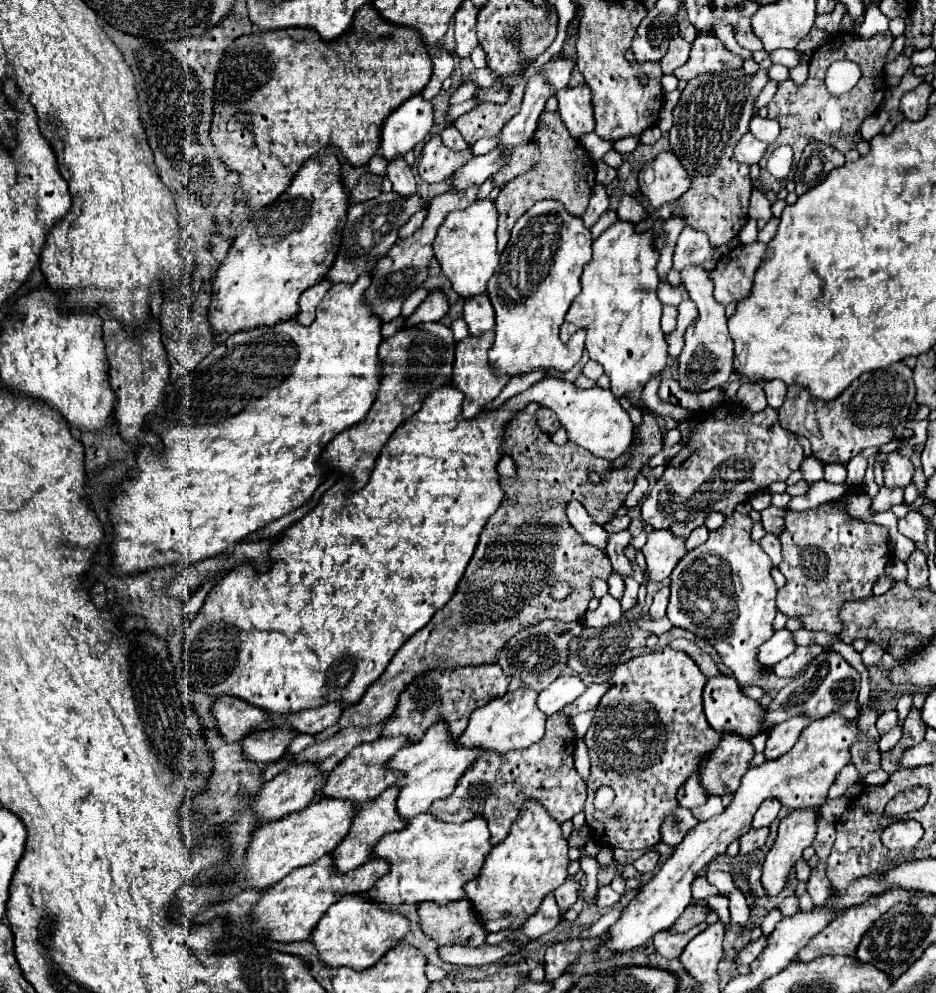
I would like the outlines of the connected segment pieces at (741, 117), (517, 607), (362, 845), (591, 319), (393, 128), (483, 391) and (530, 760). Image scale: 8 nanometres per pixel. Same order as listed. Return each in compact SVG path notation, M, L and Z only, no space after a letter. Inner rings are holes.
M738 70L738 78L692 78L672 112L670 148L692 180L690 190L680 198L680 206L686 212L686 224L706 232L710 246L728 244L738 236L748 218L752 180L748 176L748 166L736 162L734 148L748 132L754 102L766 82L766 70L758 70L754 76Z
M650 412L644 414L640 442L632 444L630 450L634 456L628 460L626 468L610 470L608 460L592 456L574 442L556 446L544 432L540 432L534 416L514 414L504 430L502 452L514 458L516 476L500 476L504 500L484 526L476 552L454 598L396 652L384 674L366 690L362 700L344 708L338 726L348 728L350 724L356 728L368 728L384 722L396 706L396 694L400 694L406 682L412 682L412 678L424 670L436 666L494 664L498 652L520 630L548 618L564 622L580 620L594 596L590 582L594 578L606 580L612 574L612 564L602 550L586 544L568 524L566 504L576 498L596 524L606 524L624 504L640 468L662 450L662 434L654 418L656 416ZM590 472L598 472L602 482L592 484ZM558 580L566 580L574 588L562 602L550 598L550 584Z
M390 786L388 790L384 790L378 798L374 798L372 802L366 802L362 806L362 810L354 816L348 834L344 836L344 840L340 842L340 846L336 846L332 850L332 860L334 860L334 868L344 874L350 872L354 868L358 868L360 864L366 864L370 858L370 850L372 846L386 834L390 832L398 832L406 826L406 822L400 822L400 818L396 818L396 786Z
M618 220L612 224L594 244L592 244L592 260L584 266L580 276L582 292L572 302L564 324L560 326L560 340L568 342L570 336L584 328L586 330L586 350L590 360L598 362L604 368L604 374L610 378L610 390L616 398L628 398L632 406L640 410L648 410L648 406L642 402L642 390L646 382L652 376L658 376L658 372L664 370L668 360L668 344L664 340L664 332L660 328L660 316L662 316L662 302L656 296L656 288L660 284L656 262L658 252L652 246L654 232L636 234L632 222Z
M412 96L398 110L394 110L380 130L380 154L386 162L404 156L432 128L432 104L420 96Z
M482 334L480 338L472 338L466 336L464 340L460 340L456 344L456 358L454 358L454 372L452 372L452 384L464 392L464 402L462 402L462 418L476 418L480 414L480 410L492 402L500 390L506 386L506 382L510 378L496 378L496 374L492 374L492 366L486 362L486 352L492 348L492 334Z
M552 714L552 718L546 720L546 734L540 742L524 750L512 750L504 756L492 752L480 754L480 758L476 758L460 776L456 790L448 798L434 802L428 812L442 822L454 824L462 824L480 814L488 822L492 846L500 844L508 836L524 800L542 804L560 824L572 820L584 810L586 802L586 782L574 768L574 746L576 738L568 718L562 714Z

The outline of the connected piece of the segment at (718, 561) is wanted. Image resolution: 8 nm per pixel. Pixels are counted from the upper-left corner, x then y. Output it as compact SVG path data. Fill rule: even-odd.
M738 512L726 516L724 524L718 530L710 531L708 540L700 544L696 550L688 552L680 560L676 570L670 574L672 594L668 604L670 622L710 642L718 650L724 666L728 666L734 672L740 684L756 684L764 676L766 670L760 668L760 664L756 662L756 654L762 642L766 642L774 634L772 622L776 616L776 604L774 604L776 586L770 576L772 560L768 558L768 554L764 554L760 544L756 544L750 538L750 528L752 528L750 516Z

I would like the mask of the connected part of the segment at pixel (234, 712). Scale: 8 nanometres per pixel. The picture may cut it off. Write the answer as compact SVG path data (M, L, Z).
M232 696L216 698L214 704L210 706L210 712L214 716L218 734L226 742L240 742L250 732L252 726L270 718L264 710Z

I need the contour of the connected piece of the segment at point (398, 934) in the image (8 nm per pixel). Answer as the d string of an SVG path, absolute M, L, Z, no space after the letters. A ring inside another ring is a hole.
M348 896L334 902L328 912L320 918L314 932L310 934L310 942L318 950L320 960L330 968L348 966L354 970L366 970L376 964L392 946L396 946L410 930L410 924L404 916L388 910L380 910L372 906L372 902L364 896Z

